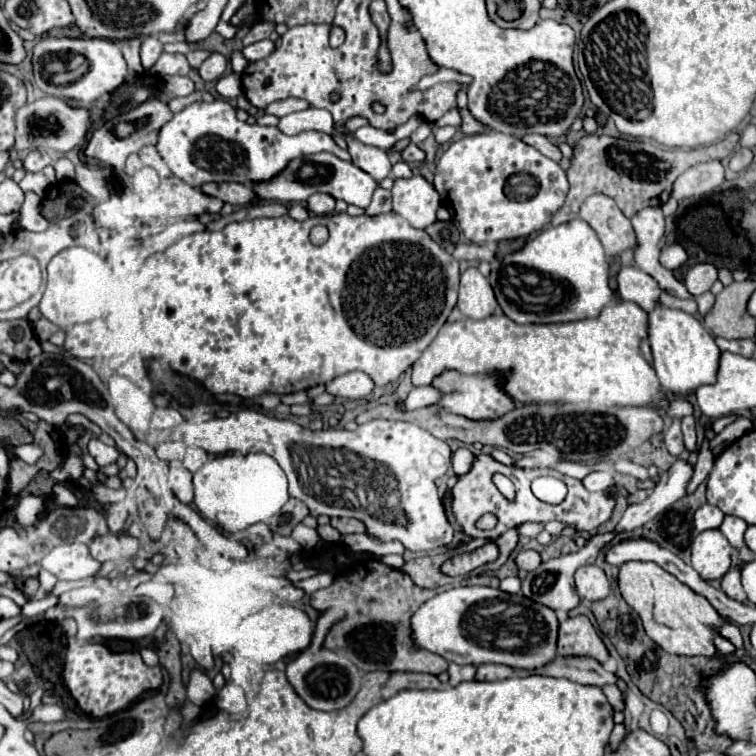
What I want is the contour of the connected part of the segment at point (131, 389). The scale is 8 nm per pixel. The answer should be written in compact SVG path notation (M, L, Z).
M120 375L110 377L108 387L110 387L110 395L120 421L134 431L148 431L150 417L154 411L152 399L140 387L136 387L132 381Z

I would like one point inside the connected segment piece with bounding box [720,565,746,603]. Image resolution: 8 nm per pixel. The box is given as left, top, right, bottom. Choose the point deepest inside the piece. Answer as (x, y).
(730, 583)

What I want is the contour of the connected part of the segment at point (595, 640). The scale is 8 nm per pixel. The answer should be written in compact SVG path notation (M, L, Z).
M578 615L560 623L558 655L562 657L592 657L600 663L608 661L608 649L598 637L588 617Z

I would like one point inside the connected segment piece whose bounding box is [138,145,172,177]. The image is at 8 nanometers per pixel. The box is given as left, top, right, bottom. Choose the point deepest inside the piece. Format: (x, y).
(149, 155)

